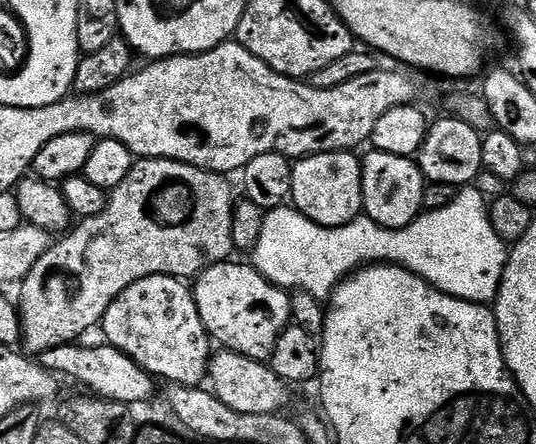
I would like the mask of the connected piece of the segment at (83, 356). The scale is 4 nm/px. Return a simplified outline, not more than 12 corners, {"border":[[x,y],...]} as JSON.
{"border":[[109,343],[40,353],[42,369],[65,374],[108,401],[136,405],[153,377]]}

